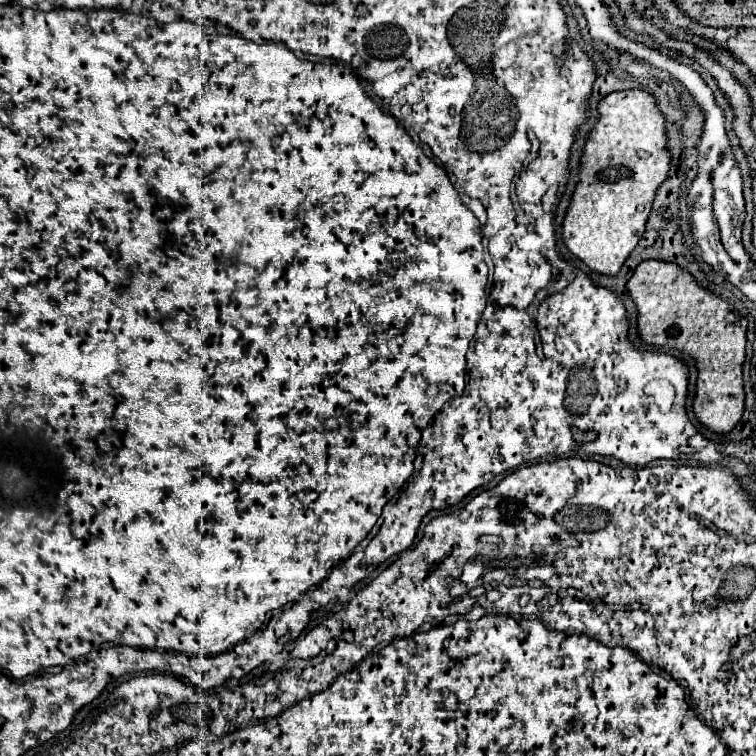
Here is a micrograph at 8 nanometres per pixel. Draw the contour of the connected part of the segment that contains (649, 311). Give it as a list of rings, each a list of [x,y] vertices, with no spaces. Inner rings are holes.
[[[642,261],[630,281],[626,283],[626,291],[636,303],[638,309],[638,337],[642,343],[678,349],[680,353],[690,355],[696,361],[698,379],[696,379],[696,397],[692,401],[692,409],[696,419],[714,433],[730,433],[744,411],[744,381],[742,381],[742,363],[744,363],[744,347],[746,347],[746,319],[734,315],[730,307],[718,299],[708,289],[696,285],[694,277],[680,269],[678,265],[666,261]]]

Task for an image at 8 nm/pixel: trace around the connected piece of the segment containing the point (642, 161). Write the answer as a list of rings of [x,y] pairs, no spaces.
[[[614,91],[602,97],[596,109],[600,117],[584,141],[580,181],[562,221],[562,241],[588,269],[612,277],[644,233],[654,193],[668,177],[670,153],[666,151],[664,117],[650,93]]]

